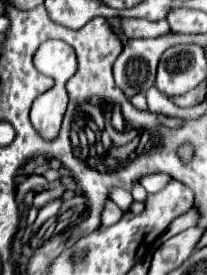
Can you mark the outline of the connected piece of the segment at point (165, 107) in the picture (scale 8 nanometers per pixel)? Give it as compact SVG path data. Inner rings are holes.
M151 87L147 93L147 105L149 105L149 111L155 111L155 113L165 113L165 115L179 115L183 117L183 109L175 107L167 97L163 97L163 93L159 93L157 87Z

